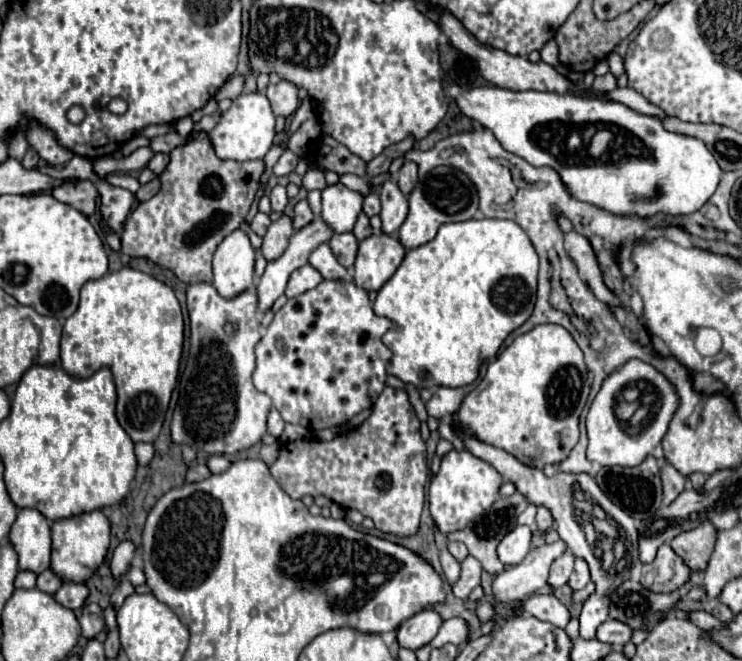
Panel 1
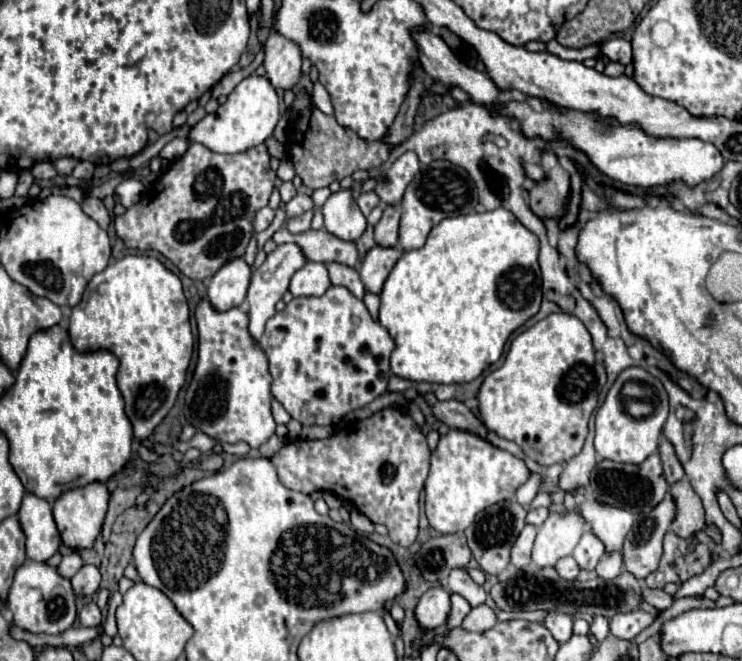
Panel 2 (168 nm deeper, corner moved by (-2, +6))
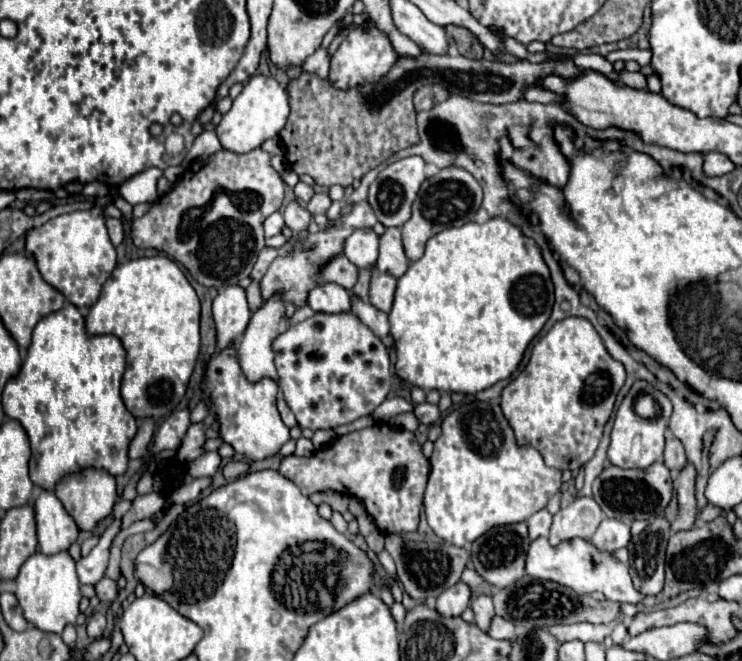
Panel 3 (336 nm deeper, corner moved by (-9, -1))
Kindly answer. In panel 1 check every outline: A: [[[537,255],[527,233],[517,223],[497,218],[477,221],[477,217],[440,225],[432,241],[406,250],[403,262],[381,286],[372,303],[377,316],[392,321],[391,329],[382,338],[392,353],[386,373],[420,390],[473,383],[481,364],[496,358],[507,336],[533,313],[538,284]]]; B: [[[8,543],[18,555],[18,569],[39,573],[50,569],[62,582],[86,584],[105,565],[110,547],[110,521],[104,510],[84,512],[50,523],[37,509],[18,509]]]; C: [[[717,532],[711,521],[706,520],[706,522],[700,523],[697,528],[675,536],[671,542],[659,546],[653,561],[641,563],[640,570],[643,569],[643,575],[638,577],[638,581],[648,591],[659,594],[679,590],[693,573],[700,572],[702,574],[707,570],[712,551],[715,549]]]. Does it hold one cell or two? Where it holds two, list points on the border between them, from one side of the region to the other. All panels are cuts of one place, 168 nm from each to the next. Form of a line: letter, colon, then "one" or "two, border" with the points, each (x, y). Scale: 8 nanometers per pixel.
A: one
B: two, border (51, 523), (50, 546), (50, 568)
C: two, border (667, 543), (680, 558), (692, 573)

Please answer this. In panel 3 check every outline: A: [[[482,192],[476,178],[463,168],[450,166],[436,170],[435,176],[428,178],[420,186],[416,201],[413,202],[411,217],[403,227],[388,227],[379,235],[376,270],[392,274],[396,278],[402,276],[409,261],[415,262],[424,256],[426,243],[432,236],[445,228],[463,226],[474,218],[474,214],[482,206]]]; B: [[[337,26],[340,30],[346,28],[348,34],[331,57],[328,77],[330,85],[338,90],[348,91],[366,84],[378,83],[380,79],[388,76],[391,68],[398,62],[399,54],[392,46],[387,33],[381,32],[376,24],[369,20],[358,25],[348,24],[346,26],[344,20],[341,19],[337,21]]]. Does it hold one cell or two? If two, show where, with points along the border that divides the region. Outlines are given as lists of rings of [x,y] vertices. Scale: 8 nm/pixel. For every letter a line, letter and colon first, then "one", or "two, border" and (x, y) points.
A: two, border (401, 227), (401, 242), (408, 261)
B: one

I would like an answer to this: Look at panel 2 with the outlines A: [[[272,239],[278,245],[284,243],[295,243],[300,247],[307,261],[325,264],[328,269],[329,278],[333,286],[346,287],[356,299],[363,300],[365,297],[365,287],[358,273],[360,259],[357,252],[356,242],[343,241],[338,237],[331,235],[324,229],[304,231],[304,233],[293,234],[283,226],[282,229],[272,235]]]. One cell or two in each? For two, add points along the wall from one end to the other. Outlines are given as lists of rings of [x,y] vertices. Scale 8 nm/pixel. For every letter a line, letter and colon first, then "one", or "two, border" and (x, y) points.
A: two, border (326, 266), (330, 262), (338, 262), (346, 266), (356, 267)

